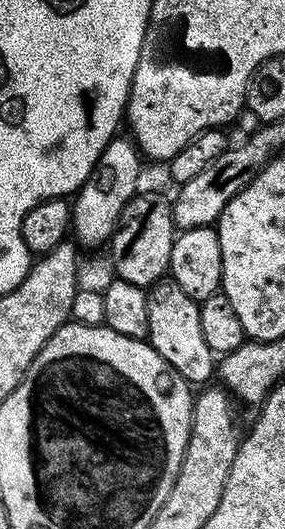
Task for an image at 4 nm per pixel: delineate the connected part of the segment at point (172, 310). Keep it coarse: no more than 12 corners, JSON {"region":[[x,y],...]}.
{"region":[[165,279],[147,294],[148,344],[193,386],[214,377],[200,306]]}

